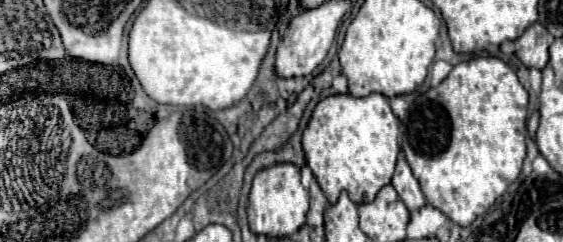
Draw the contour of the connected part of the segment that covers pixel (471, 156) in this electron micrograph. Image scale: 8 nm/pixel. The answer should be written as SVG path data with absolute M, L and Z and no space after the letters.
M473 57L455 65L437 87L419 95L411 107L405 123L405 157L413 175L421 183L427 203L443 211L457 225L471 225L521 173L521 165L526 158L527 91L519 83L515 71L499 57Z

